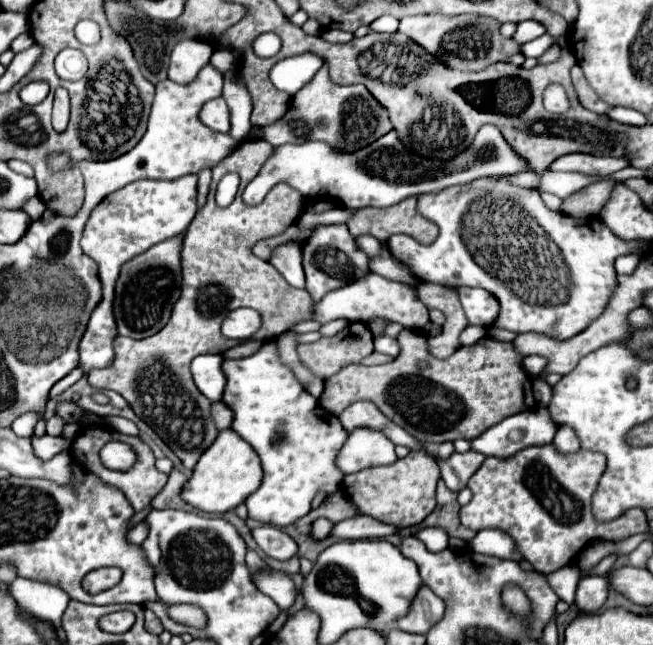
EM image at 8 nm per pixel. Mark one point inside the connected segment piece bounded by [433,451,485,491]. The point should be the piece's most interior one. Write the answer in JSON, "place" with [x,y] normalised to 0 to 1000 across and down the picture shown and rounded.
{"place":[697,729]}

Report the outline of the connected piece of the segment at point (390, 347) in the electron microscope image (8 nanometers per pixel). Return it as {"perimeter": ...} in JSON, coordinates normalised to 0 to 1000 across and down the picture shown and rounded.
{"perimeter":[[[583,519],[583,522],[573,526],[573,543],[599,553],[608,553],[613,546],[613,536],[605,524]]]}

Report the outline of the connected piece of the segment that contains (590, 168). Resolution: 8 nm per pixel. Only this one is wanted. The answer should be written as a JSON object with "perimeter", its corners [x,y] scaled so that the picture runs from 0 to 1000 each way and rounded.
{"perimeter":[[[871,237],[847,250],[841,259],[844,265],[887,265],[899,271],[928,273],[960,259],[963,247],[957,243],[923,243],[923,240],[902,240],[902,237]]]}

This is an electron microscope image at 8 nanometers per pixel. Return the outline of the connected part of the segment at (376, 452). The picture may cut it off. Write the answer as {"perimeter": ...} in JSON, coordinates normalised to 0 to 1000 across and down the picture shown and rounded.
{"perimeter":[[[550,662],[519,699],[516,721],[525,733],[547,733],[562,724],[605,718],[605,712],[605,690],[583,668]]]}

